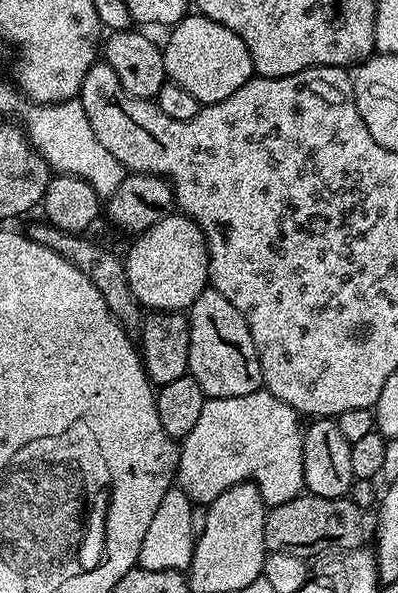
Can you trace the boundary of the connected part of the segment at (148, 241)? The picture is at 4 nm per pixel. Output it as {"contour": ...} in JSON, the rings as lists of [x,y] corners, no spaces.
{"contour":[[[175,211],[132,241],[135,242],[125,254],[123,265],[129,290],[142,308],[147,311],[190,310],[197,295],[209,285],[207,240],[198,223]]]}

